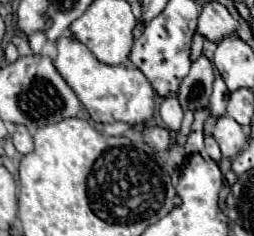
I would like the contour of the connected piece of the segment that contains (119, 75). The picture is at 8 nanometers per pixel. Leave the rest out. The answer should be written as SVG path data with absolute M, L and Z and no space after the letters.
M61 36L57 40L57 58L53 64L95 122L127 122L131 126L149 124L155 108L155 90L137 68L107 66L99 62L85 44L73 40L73 36Z

